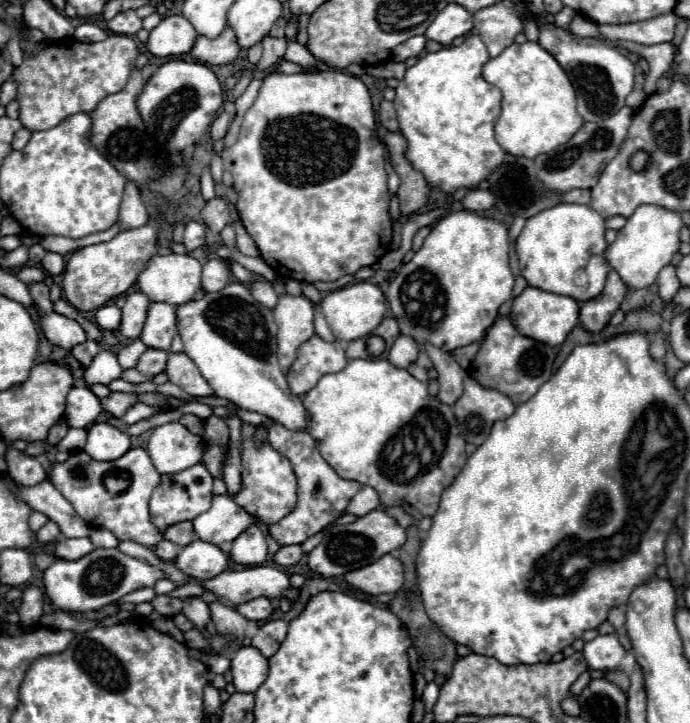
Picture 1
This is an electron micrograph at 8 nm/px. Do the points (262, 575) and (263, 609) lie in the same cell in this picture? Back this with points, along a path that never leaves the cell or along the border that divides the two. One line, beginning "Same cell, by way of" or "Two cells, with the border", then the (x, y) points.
Two cells, with the border (234, 607), (237, 607), (239, 604), (244, 604), (245, 602), (249, 602), (249, 600), (254, 600), (255, 598), (260, 597), (268, 598), (271, 601)

